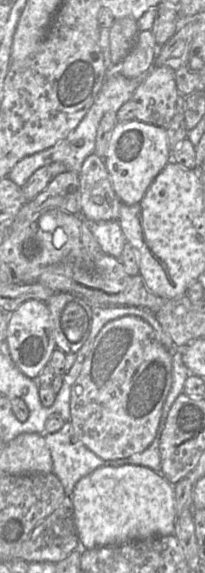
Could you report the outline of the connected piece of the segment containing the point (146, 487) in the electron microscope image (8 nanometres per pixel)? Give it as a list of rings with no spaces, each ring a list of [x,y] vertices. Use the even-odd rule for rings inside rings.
[[[129,464],[97,468],[76,483],[70,497],[81,550],[174,534],[173,485],[148,467]]]

